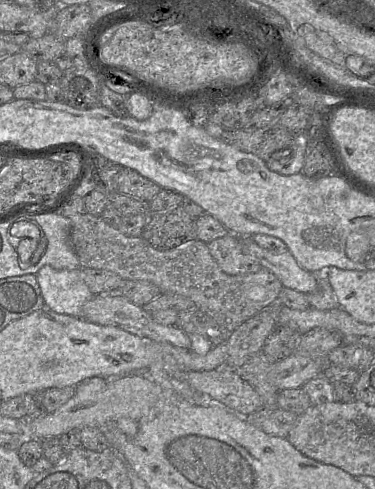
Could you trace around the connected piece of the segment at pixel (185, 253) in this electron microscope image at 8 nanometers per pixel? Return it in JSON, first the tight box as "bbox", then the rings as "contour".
{"bbox":[69,213,283,331],"contour":[[[79,213],[69,216],[71,220],[71,242],[79,259],[81,268],[103,269],[116,273],[124,280],[142,280],[156,285],[161,293],[178,294],[192,300],[197,308],[213,318],[229,331],[235,331],[243,322],[263,309],[273,306],[283,286],[269,270],[261,268],[258,272],[244,275],[228,275],[223,272],[212,255],[207,243],[194,239],[169,250],[154,248],[142,236],[128,236],[117,227],[106,223],[100,215]]]}

